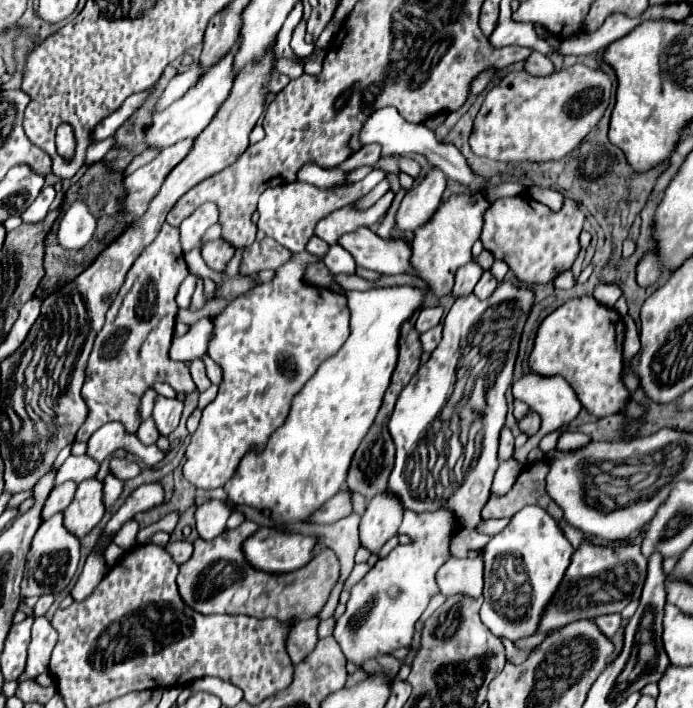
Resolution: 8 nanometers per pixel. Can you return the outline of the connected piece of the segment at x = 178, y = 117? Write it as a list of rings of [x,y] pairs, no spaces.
[[[240,38],[234,44],[234,48],[220,62],[216,62],[192,88],[188,88],[188,92],[180,100],[172,102],[166,110],[154,114],[154,124],[146,130],[148,146],[166,148],[166,146],[172,146],[184,138],[196,138],[210,124],[212,116],[218,112],[220,104],[228,98],[228,94],[232,90],[232,84],[236,78],[236,70],[234,70],[236,48],[240,48]]]

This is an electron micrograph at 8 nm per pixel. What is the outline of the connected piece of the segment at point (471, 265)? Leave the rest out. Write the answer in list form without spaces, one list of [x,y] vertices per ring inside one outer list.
[[[470,260],[464,268],[460,268],[460,270],[456,272],[456,282],[454,282],[452,294],[454,294],[454,296],[466,296],[468,292],[472,292],[474,286],[476,286],[476,282],[480,280],[482,272],[484,272],[484,270],[482,270],[474,260]]]

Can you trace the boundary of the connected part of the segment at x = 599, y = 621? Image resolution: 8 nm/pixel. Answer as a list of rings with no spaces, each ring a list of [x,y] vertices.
[[[620,614],[598,616],[598,618],[592,618],[592,622],[600,628],[600,632],[604,632],[604,636],[612,638],[612,636],[614,636],[614,632],[620,628]]]

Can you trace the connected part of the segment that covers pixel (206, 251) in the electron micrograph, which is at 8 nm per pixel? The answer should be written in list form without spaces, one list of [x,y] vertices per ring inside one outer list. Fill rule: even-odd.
[[[214,240],[214,242],[208,242],[202,246],[202,258],[210,268],[224,270],[228,266],[228,262],[232,260],[232,256],[234,256],[232,246],[228,248],[228,244],[222,240]]]

